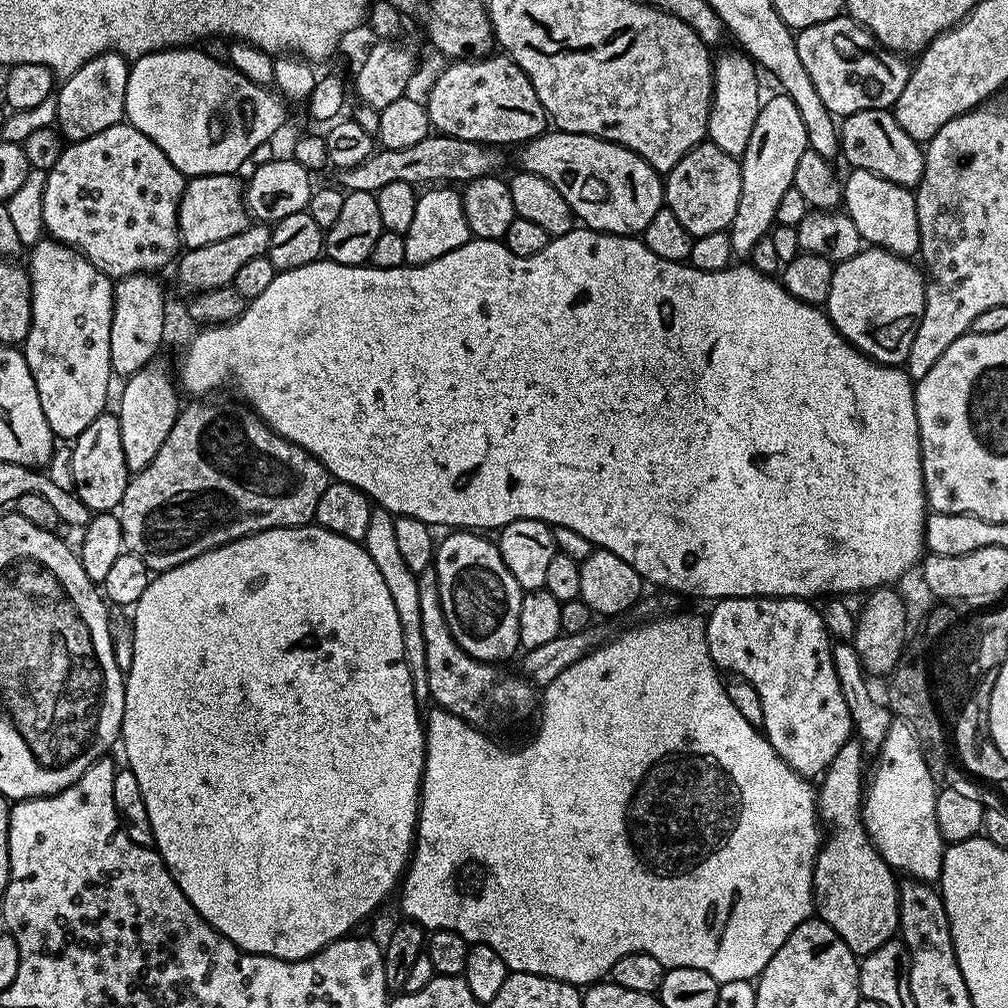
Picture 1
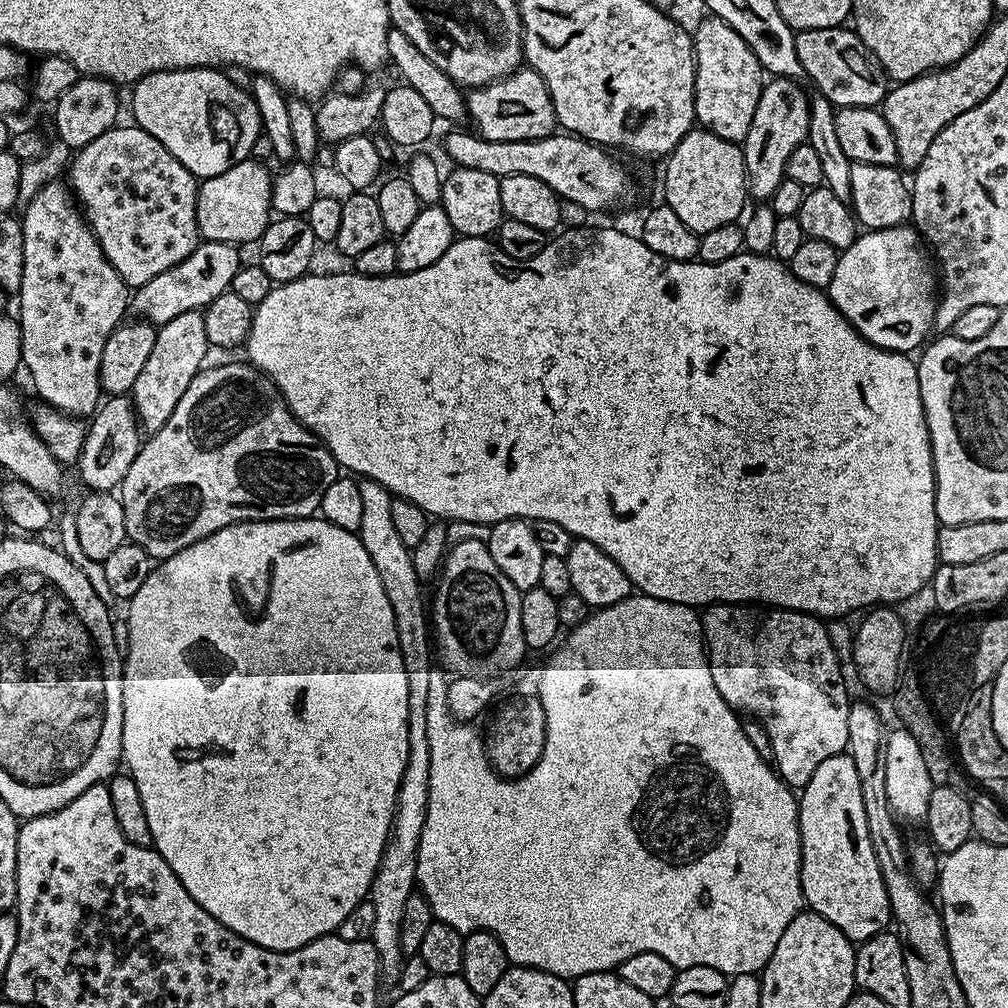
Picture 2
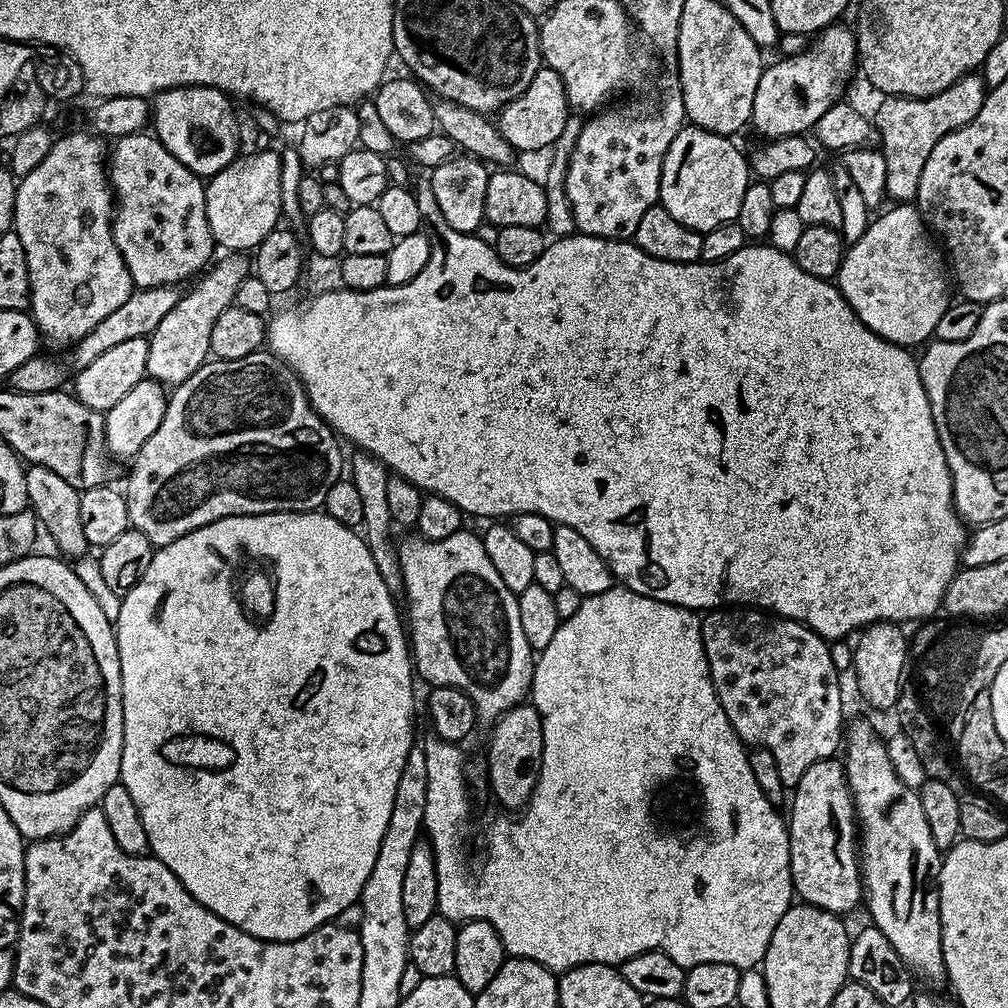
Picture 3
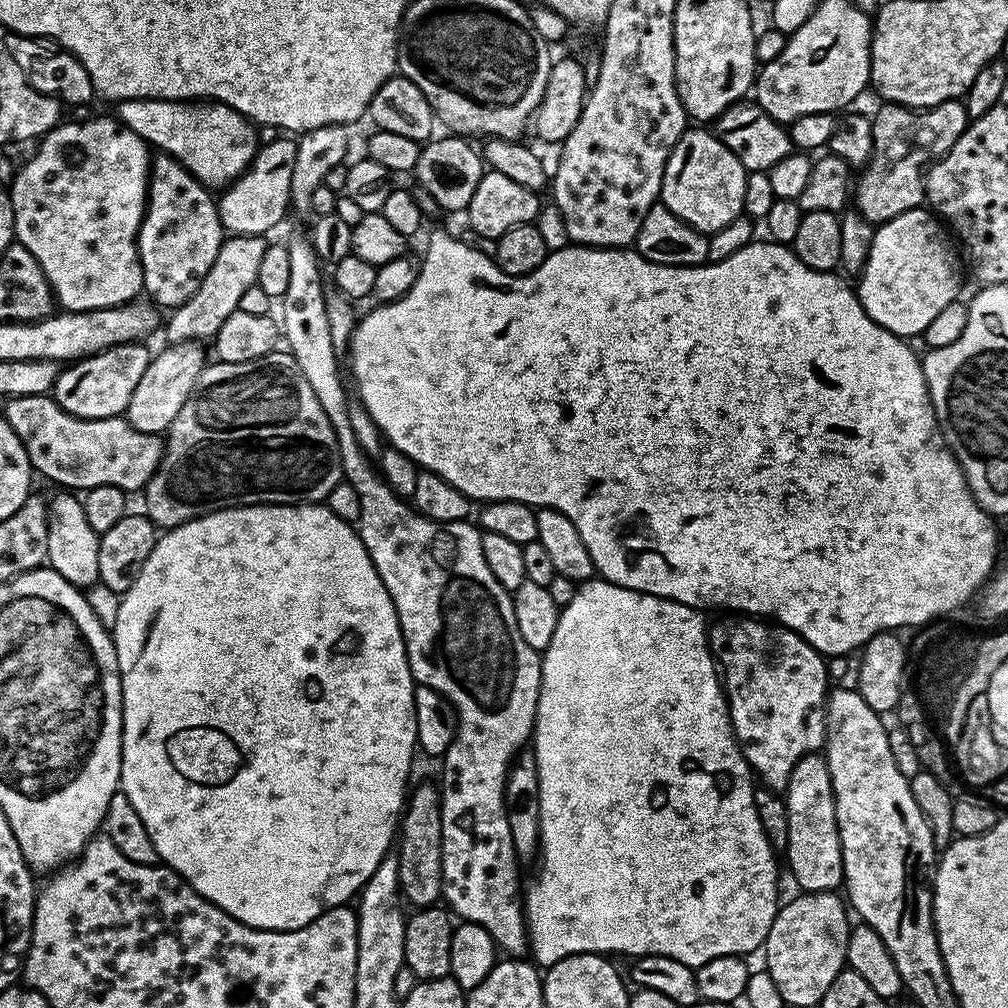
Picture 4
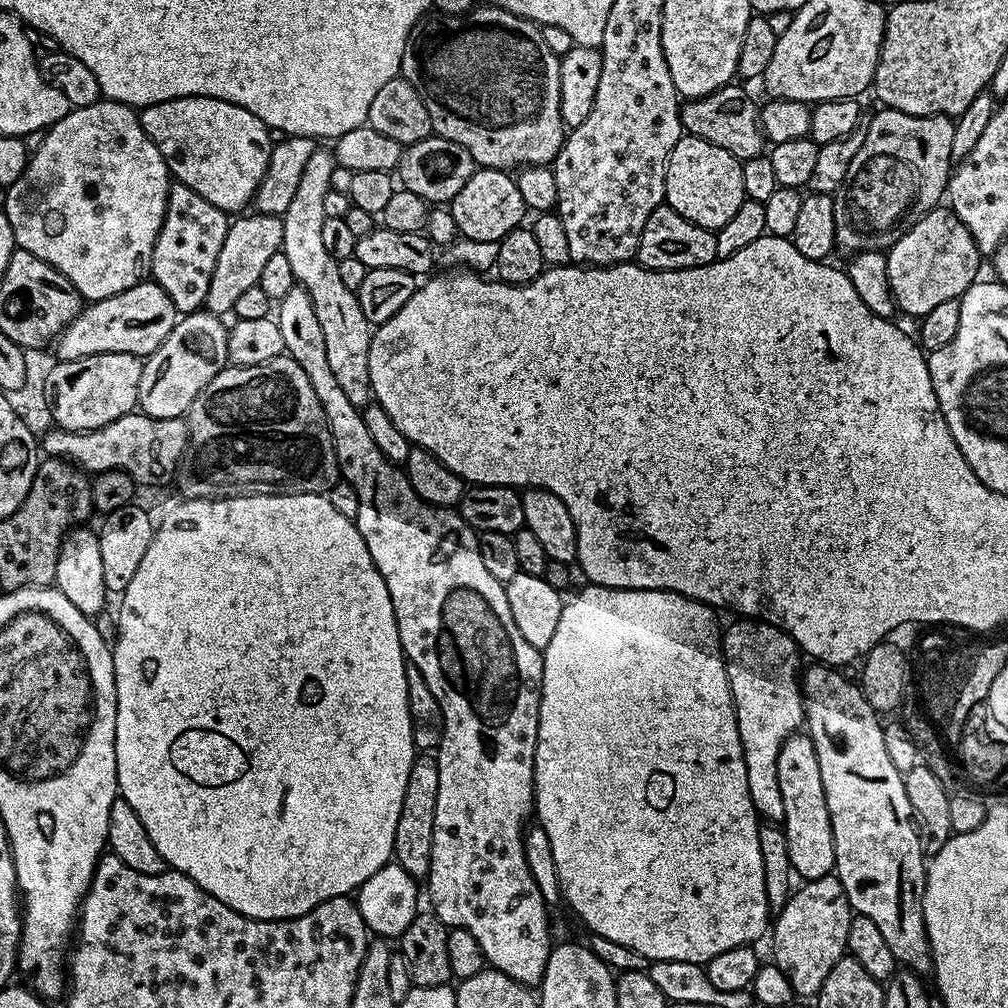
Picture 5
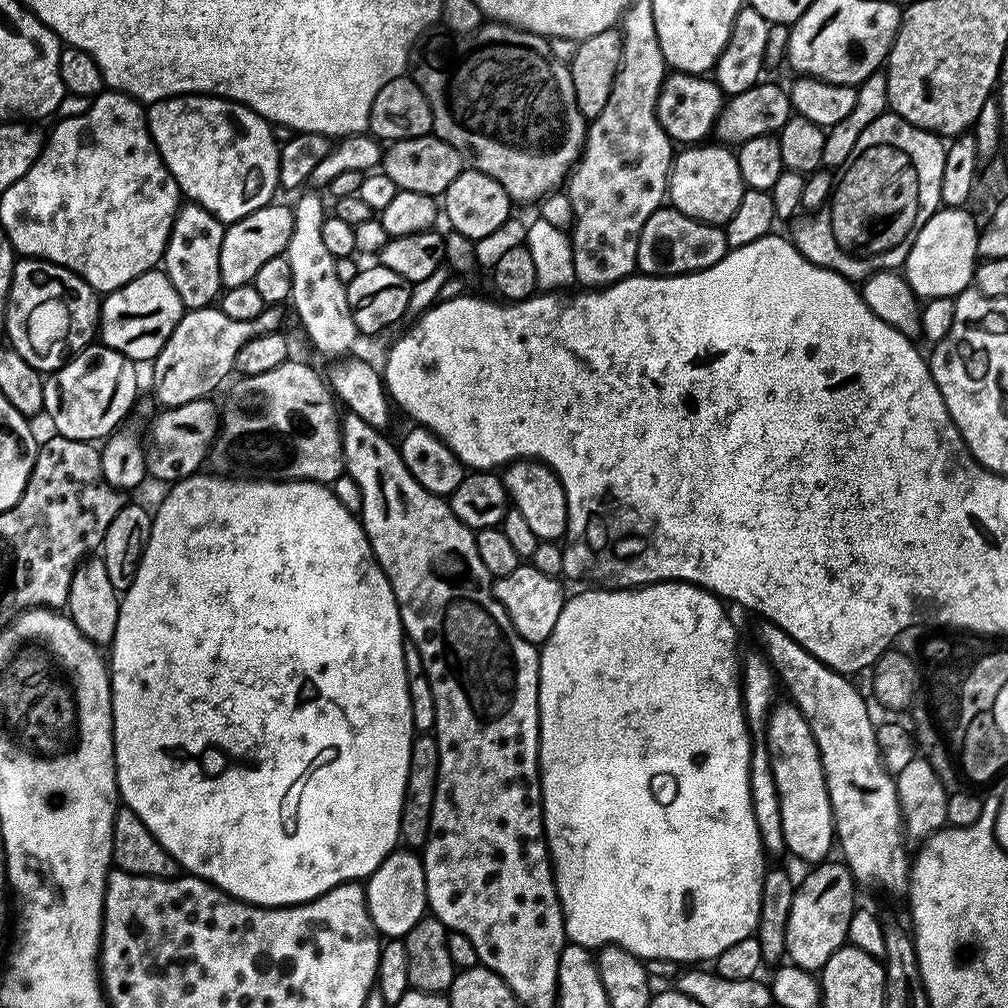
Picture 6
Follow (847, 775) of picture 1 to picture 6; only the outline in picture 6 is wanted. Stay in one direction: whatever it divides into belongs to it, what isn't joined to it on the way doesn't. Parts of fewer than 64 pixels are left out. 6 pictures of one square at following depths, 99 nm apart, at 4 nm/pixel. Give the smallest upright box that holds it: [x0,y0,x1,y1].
[766,703,834,866]

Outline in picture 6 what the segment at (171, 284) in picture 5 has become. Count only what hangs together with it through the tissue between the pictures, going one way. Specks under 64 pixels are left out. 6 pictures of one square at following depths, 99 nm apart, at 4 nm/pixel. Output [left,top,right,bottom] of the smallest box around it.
[162,202,225,309]

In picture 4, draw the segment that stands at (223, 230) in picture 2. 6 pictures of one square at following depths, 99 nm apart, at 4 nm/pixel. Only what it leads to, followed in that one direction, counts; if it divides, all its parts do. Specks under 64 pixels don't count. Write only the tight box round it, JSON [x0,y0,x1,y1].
[219,138,296,236]

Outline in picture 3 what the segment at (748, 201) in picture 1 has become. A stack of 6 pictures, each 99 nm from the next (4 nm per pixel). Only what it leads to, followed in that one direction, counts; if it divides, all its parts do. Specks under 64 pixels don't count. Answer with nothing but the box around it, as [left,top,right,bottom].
[750,22,857,140]

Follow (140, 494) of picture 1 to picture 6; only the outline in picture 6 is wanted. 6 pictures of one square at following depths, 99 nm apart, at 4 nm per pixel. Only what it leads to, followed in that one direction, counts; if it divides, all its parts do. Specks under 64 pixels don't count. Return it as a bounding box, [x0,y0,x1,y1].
[210,358,345,486]

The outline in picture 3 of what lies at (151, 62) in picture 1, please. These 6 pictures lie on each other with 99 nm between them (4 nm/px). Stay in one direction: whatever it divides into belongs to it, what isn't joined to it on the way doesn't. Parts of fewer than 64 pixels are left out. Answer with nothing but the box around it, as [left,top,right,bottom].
[150,87,238,178]

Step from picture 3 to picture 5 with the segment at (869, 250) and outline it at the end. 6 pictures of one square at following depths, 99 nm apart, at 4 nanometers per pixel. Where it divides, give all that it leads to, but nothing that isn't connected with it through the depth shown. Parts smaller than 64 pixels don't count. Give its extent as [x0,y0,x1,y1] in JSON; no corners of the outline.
[887,206,982,318]

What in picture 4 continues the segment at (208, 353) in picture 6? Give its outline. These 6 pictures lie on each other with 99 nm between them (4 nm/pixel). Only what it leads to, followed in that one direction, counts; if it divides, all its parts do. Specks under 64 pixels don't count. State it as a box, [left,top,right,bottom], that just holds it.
[126,342,206,434]

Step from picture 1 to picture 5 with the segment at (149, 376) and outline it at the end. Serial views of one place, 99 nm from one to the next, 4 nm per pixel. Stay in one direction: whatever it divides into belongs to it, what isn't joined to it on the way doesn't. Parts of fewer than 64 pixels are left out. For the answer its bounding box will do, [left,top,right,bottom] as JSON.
[204,212,284,314]

